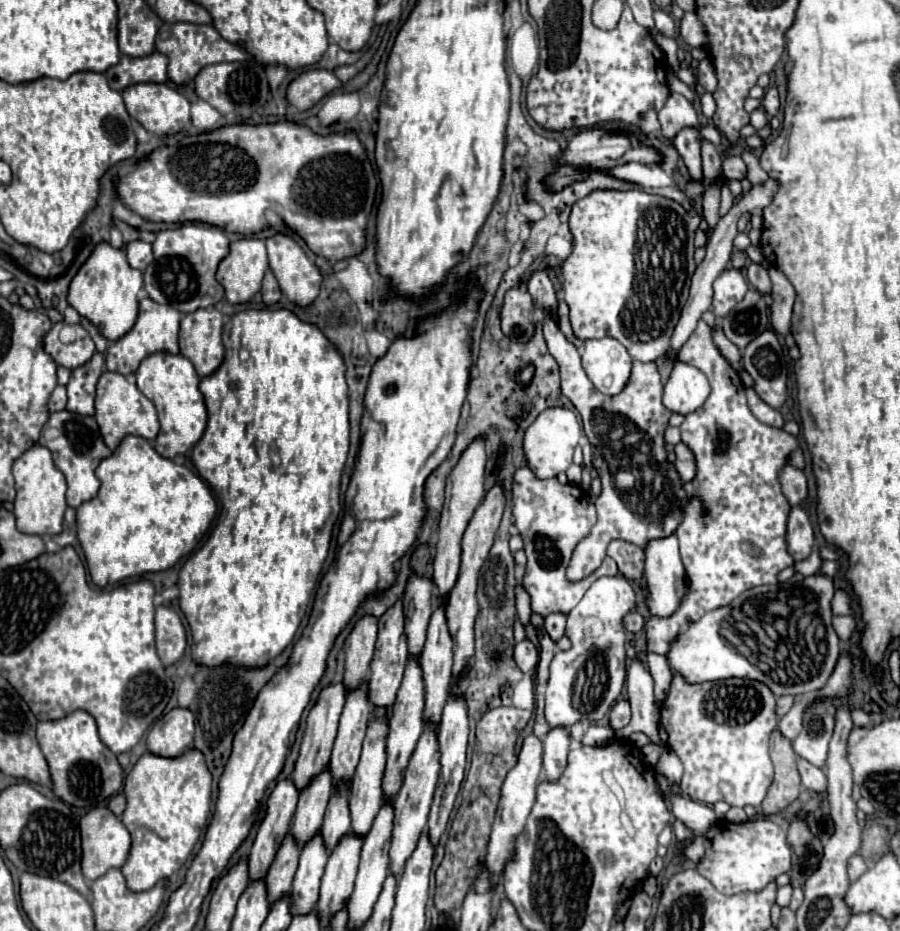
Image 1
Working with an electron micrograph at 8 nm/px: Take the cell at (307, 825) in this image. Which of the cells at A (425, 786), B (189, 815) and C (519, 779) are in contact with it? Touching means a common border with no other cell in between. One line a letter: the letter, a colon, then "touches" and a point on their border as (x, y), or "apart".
A: apart
B: apart
C: apart

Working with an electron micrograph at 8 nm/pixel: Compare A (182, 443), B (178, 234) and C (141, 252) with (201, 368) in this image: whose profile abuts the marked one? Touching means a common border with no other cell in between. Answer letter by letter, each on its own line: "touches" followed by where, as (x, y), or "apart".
A: touches (191, 364)
B: touches (198, 308)
C: apart

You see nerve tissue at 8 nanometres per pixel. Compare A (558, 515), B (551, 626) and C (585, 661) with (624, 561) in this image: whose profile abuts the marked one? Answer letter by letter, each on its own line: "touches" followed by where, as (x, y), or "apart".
A: touches (615, 562)
B: apart
C: touches (625, 577)

